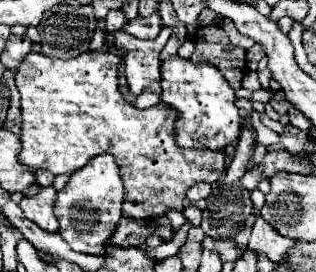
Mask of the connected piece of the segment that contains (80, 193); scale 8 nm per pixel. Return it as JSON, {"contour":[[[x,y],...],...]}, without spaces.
{"contour":[[[110,154],[94,156],[84,168],[76,170],[68,184],[56,194],[54,214],[60,224],[60,236],[70,244],[74,252],[82,254],[104,254],[104,246],[116,230],[118,220],[122,218],[120,208],[124,200],[124,186],[120,178],[120,170],[116,170],[116,162]]]}

